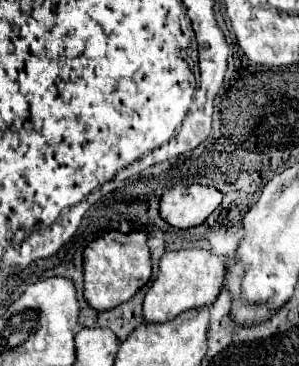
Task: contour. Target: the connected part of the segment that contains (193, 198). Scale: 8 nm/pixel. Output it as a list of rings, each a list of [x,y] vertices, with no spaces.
[[[177,185],[161,195],[161,217],[179,229],[201,225],[221,203],[221,193],[207,185]]]

